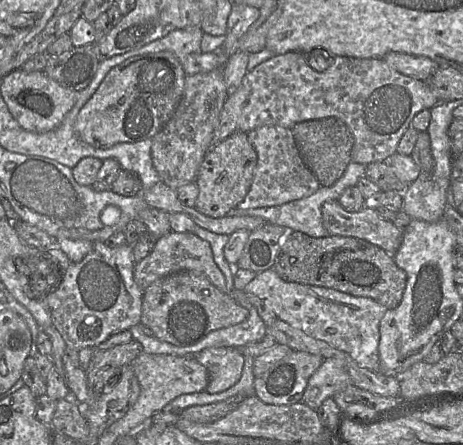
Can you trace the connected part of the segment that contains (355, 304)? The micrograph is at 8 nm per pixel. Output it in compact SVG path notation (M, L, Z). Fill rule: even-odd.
M272 268L258 273L243 292L262 299L277 319L349 354L359 366L380 371L379 325L387 311L385 306L371 298L352 296L331 288L284 281Z

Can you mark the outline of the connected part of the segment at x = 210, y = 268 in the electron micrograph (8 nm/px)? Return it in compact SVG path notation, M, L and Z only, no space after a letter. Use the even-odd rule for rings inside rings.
M170 231L159 237L152 252L134 266L134 280L144 291L156 280L180 271L196 271L204 274L220 291L226 292L225 278L213 259L210 244L192 232Z

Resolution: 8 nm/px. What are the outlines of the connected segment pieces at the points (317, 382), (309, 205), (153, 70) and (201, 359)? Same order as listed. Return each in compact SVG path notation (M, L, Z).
M325 359L309 378L301 402L317 410L325 399L332 398L335 393L351 384L349 375L337 362Z
M350 162L344 174L330 187L319 187L312 195L292 201L279 206L261 207L253 209L231 210L226 216L256 216L262 218L266 223L284 227L288 232L301 232L313 238L329 236L322 223L322 206L330 200L338 200L343 191L351 186L355 186L358 180L366 176L366 165Z
M170 51L130 57L107 73L98 89L81 108L75 122L76 134L85 143L100 149L153 138L175 112L183 96L186 76L183 65Z
M210 347L196 353L193 358L208 371L205 391L209 394L229 389L241 377L244 358L240 348Z

